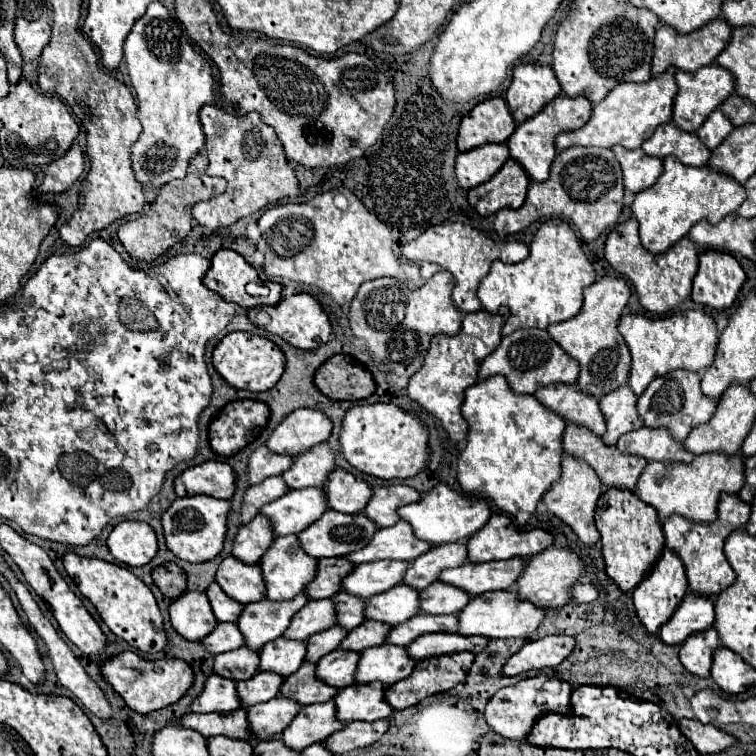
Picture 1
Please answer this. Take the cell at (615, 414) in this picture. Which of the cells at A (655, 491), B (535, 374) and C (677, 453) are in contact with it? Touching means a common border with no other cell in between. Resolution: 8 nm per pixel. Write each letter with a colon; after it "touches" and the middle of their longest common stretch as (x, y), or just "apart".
A: apart
B: apart
C: touches (627, 432)

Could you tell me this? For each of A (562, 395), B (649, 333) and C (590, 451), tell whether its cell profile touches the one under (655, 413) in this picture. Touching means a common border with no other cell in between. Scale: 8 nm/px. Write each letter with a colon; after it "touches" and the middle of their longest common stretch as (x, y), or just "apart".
A: apart
B: touches (666, 373)
C: apart

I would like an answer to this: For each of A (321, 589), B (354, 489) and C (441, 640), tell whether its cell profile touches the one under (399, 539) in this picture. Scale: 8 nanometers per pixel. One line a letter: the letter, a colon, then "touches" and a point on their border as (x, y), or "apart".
A: touches (350, 561)
B: apart
C: apart

